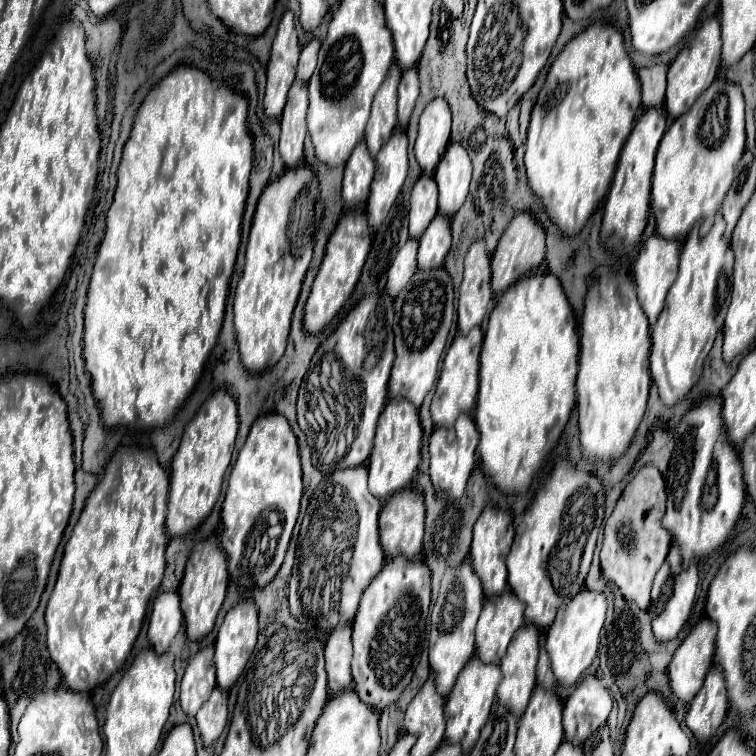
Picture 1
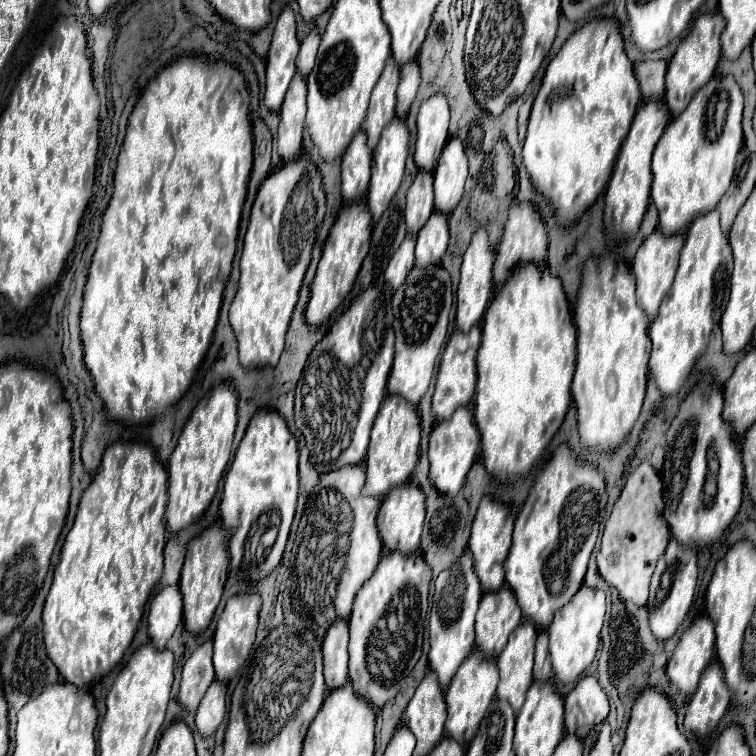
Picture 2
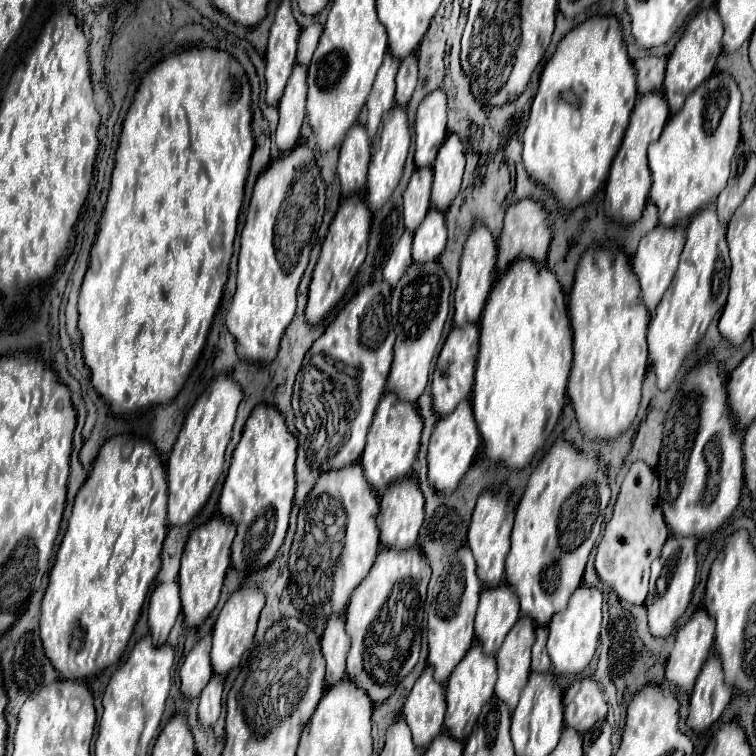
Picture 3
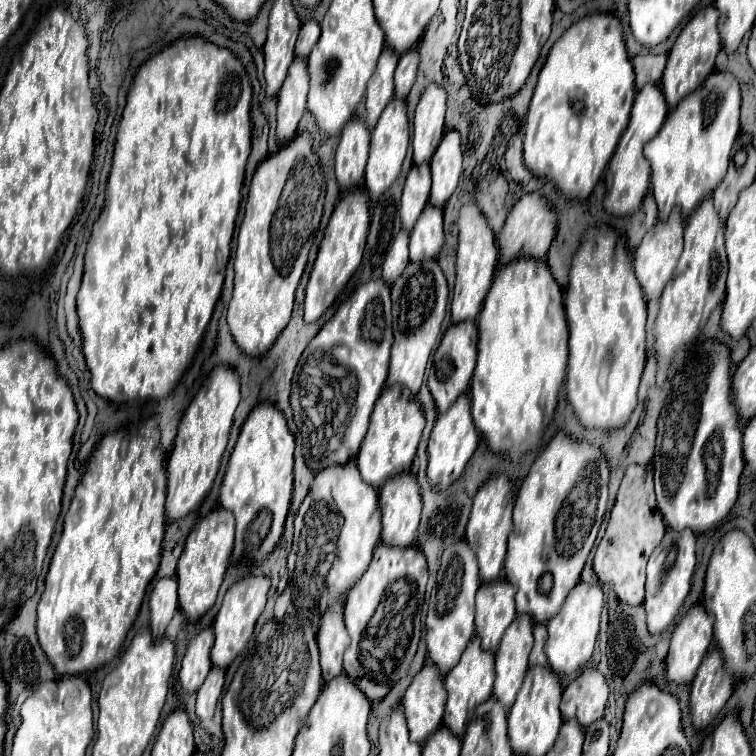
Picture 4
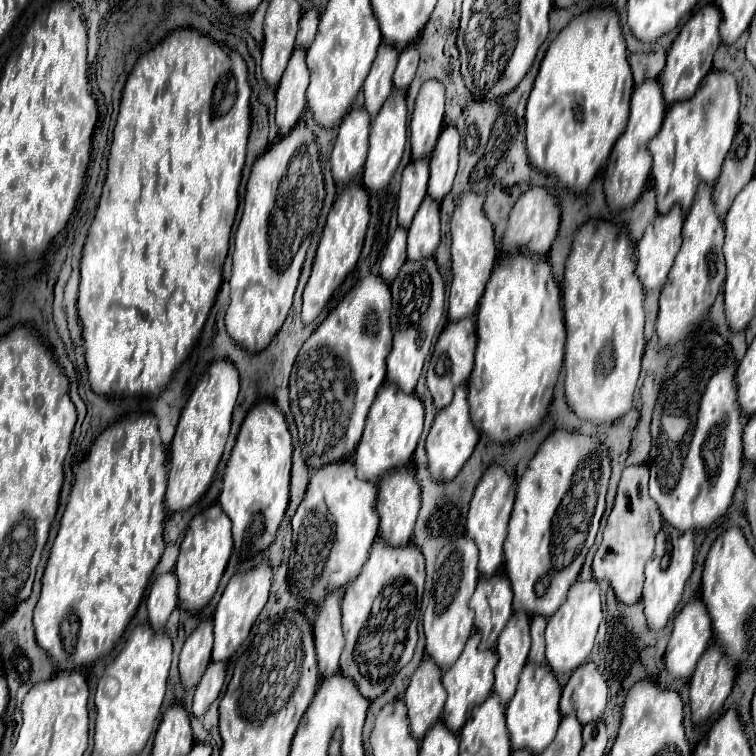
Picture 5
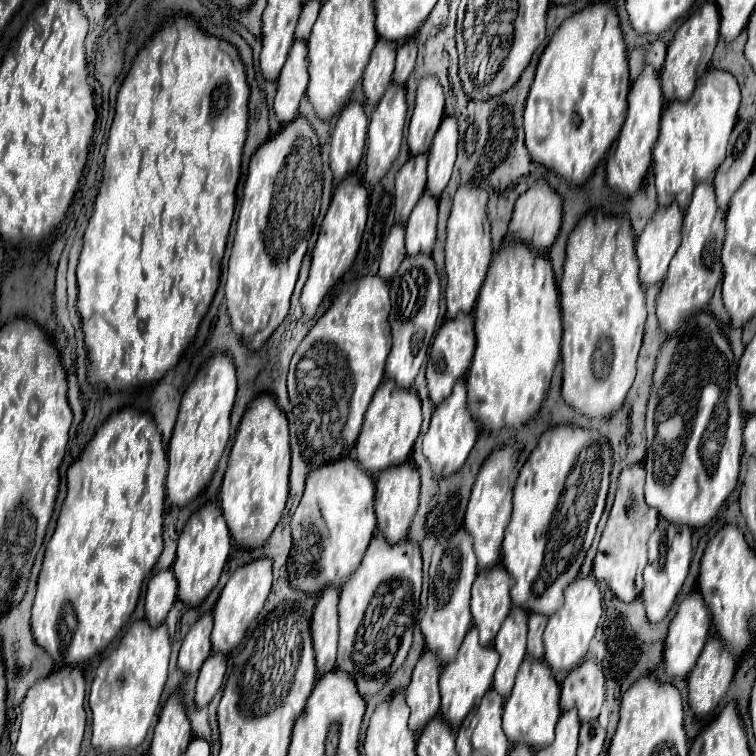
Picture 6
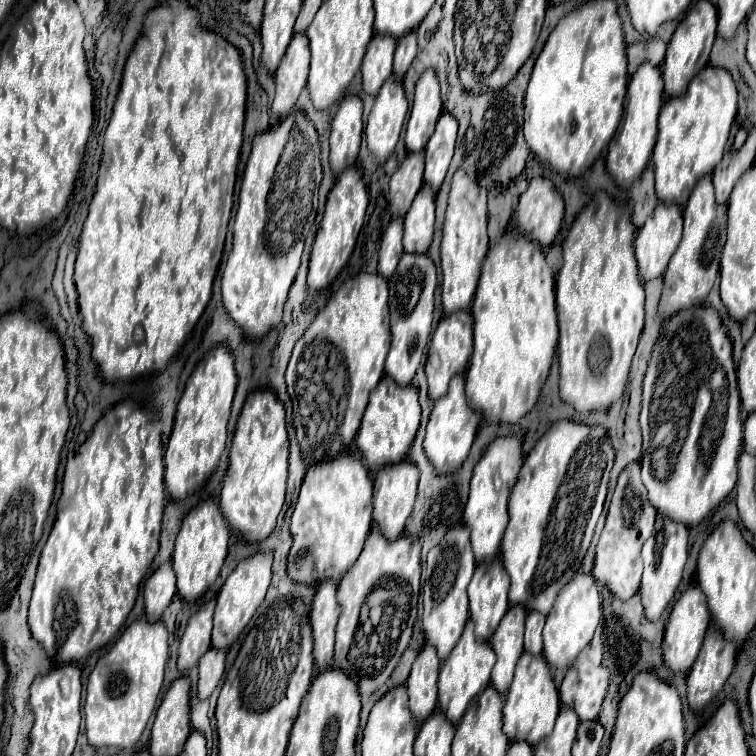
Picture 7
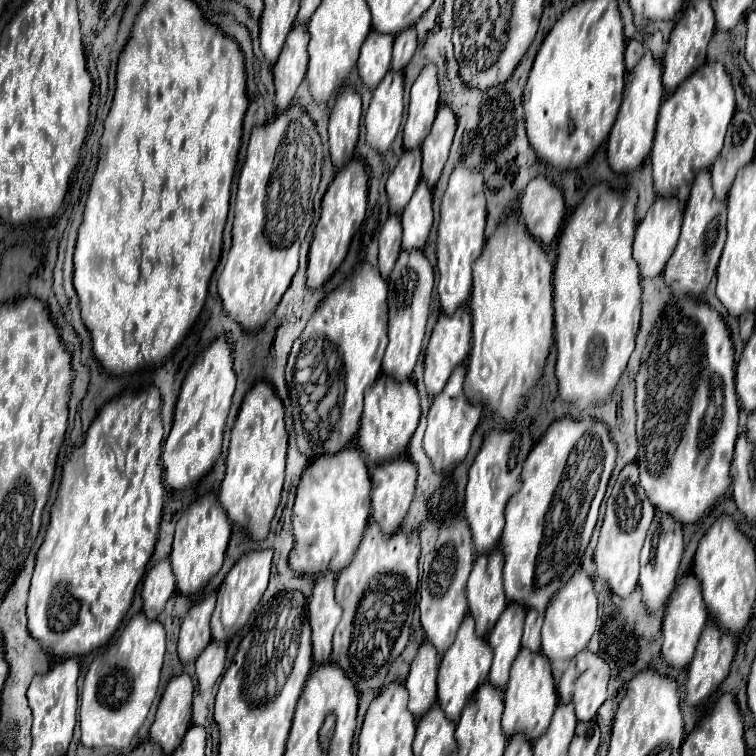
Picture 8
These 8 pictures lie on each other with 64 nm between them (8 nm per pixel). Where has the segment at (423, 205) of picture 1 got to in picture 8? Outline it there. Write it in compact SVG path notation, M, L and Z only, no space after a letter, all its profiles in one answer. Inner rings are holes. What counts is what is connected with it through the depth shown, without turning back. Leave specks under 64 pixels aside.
M420 148L406 150L392 170L388 182L386 182L386 194L390 202L390 212L400 214L400 210L408 204L408 200L414 194L414 188L420 180Z

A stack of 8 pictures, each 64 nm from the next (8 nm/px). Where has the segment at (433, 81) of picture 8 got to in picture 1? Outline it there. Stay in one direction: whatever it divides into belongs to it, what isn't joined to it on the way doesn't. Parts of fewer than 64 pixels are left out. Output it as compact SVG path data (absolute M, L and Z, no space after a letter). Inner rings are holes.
M432 100L424 108L418 126L416 138L416 160L424 174L432 176L436 164L446 152L446 144L450 138L450 108L446 100Z

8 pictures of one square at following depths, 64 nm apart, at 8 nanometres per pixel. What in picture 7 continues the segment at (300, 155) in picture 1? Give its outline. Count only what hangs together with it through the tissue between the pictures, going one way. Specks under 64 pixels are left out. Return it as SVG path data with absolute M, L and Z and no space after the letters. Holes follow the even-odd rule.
M294 34L292 44L288 44L288 52L284 54L284 60L280 62L280 68L276 68L274 72L276 98L272 104L272 112L278 118L284 118L288 112L294 110L298 94L306 86L308 64L310 64L308 38L304 34Z

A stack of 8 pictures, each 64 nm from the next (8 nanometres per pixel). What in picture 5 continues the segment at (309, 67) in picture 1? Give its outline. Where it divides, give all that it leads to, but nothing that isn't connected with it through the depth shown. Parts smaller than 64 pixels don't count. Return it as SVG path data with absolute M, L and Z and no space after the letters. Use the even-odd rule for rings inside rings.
M308 8L302 18L300 18L300 28L298 28L298 36L296 36L296 46L304 46L308 48L314 40L316 34L316 26L318 26L318 10L316 8Z

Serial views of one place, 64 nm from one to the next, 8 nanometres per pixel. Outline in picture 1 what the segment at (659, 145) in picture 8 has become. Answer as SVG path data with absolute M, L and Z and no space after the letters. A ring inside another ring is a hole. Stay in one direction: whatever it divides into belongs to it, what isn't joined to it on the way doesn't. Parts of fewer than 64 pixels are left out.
M716 78L696 104L674 120L662 136L654 178L652 178L652 212L656 216L656 234L682 240L706 214L712 218L736 178L736 166L744 152L744 96L740 86Z

